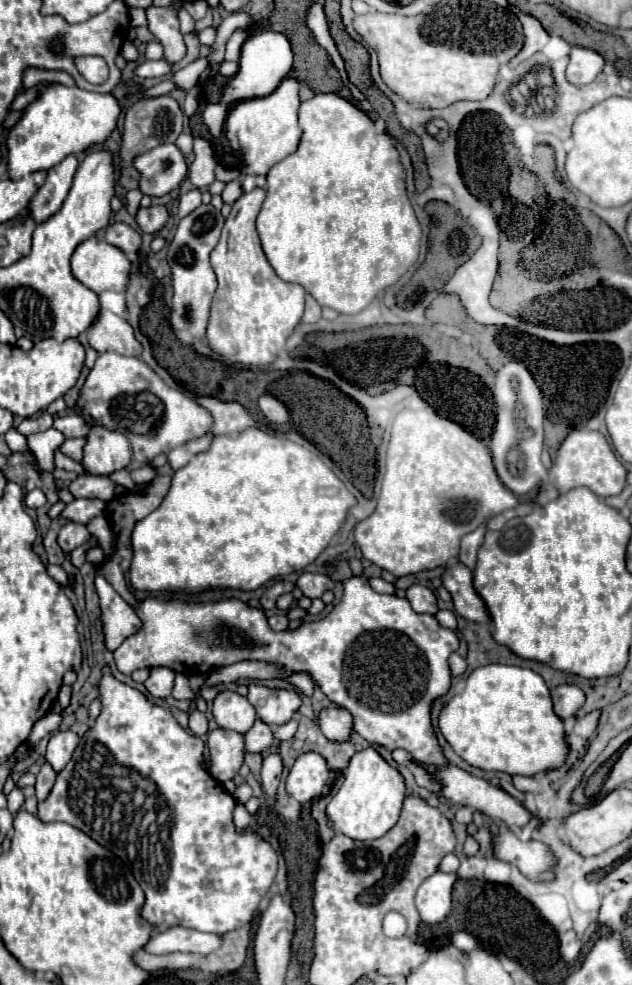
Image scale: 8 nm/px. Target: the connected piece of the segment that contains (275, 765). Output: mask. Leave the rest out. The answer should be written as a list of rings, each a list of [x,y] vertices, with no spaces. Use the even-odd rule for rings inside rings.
[[[269,754],[263,760],[263,768],[261,768],[261,784],[265,788],[265,792],[269,796],[275,796],[275,790],[279,786],[279,776],[283,770],[283,760],[279,754]]]

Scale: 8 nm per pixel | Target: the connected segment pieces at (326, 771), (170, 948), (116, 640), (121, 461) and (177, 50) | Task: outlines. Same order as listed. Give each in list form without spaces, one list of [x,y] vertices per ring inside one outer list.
[[[305,752],[295,760],[287,776],[287,792],[301,804],[311,802],[321,797],[326,792],[327,781],[335,778],[336,773],[329,769],[323,756],[317,752]]]
[[[173,926],[165,932],[157,932],[147,942],[145,950],[151,954],[169,954],[169,952],[199,952],[199,954],[211,954],[223,944],[221,934],[211,932],[199,932],[193,928]]]
[[[97,570],[97,574],[95,574],[95,588],[97,588],[99,600],[101,600],[101,622],[103,622],[103,634],[105,634],[105,648],[113,652],[127,636],[135,634],[135,632],[141,628],[141,620],[139,620],[139,616],[135,614],[135,610],[133,610],[133,608],[113,590],[113,586],[101,576],[99,570]]]
[[[99,424],[91,426],[83,456],[83,466],[91,474],[105,476],[109,472],[125,468],[129,460],[131,460],[131,446],[121,432],[103,428]]]
[[[151,6],[147,8],[147,20],[149,20],[149,30],[165,48],[165,60],[169,64],[181,62],[187,54],[187,46],[183,42],[183,34],[179,32],[179,20],[175,10]]]

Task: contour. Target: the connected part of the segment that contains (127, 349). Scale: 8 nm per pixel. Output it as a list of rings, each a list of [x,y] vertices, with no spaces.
[[[101,310],[99,318],[87,330],[87,340],[89,346],[99,354],[113,350],[123,356],[141,356],[143,352],[143,346],[135,338],[131,324],[109,310]]]

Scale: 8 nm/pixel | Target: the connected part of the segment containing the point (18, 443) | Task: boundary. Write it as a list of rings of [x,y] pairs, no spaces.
[[[11,428],[11,430],[5,434],[5,442],[7,442],[7,446],[11,448],[11,452],[23,454],[23,456],[31,456],[29,446],[27,446],[27,438],[21,436],[15,428]]]

